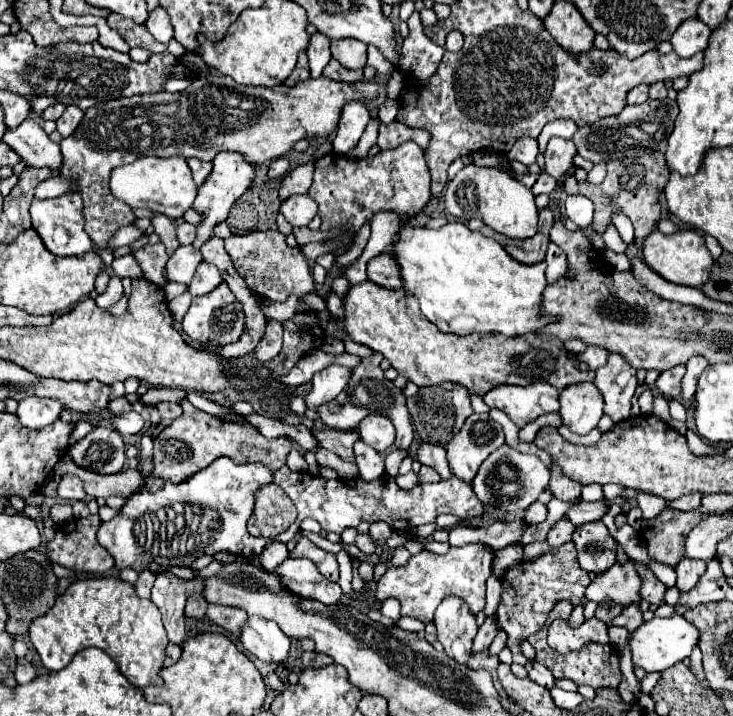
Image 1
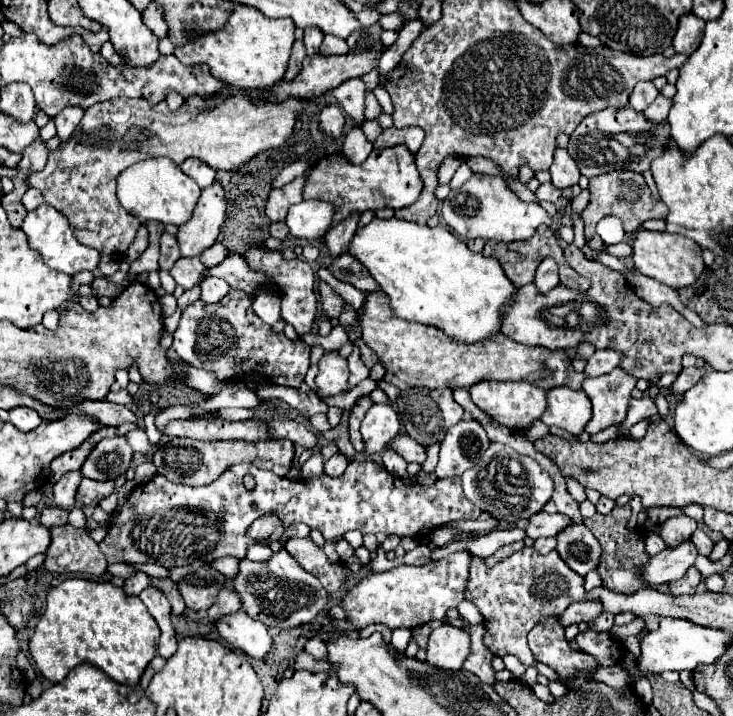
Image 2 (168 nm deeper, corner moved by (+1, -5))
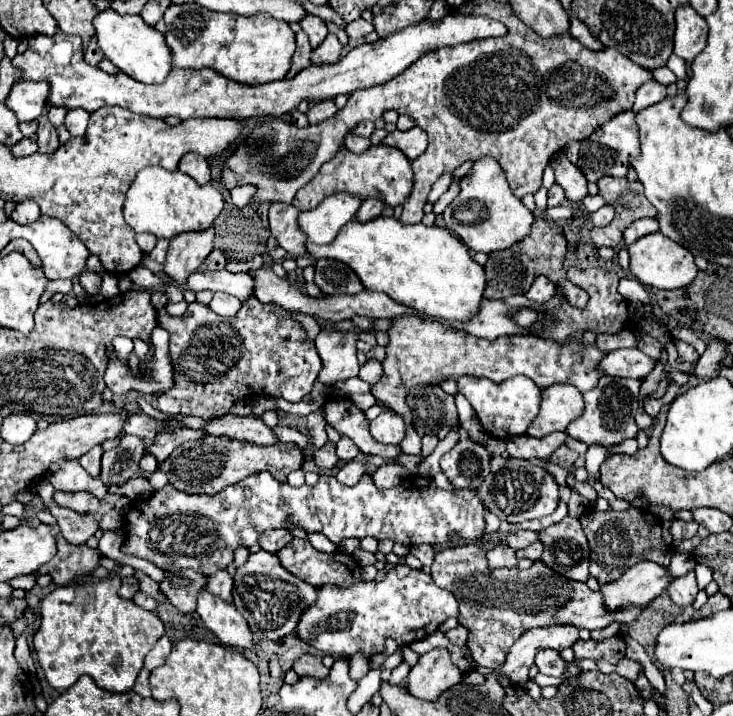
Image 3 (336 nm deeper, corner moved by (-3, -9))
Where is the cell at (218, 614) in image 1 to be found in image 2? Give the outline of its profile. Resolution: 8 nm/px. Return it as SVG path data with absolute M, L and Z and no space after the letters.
M228 582L224 584L224 590L220 590L220 594L216 596L216 602L212 604L212 608L208 610L208 616L210 620L218 620L220 616L226 616L226 614L234 614L242 608L242 602L238 598L238 594L232 590L232 586L228 586Z

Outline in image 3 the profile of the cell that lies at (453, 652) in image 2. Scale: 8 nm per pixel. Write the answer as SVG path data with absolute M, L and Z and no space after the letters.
M434 648L428 654L420 656L418 664L410 670L408 674L408 690L422 700L436 700L444 690L448 690L450 686L458 684L462 680L462 672L460 668L452 662L452 656L446 648Z

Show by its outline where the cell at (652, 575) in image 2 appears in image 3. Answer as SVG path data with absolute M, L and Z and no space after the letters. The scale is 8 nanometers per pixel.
M638 562L628 568L616 582L600 588L604 602L610 610L624 608L628 604L648 604L660 596L674 578L666 566L656 562Z

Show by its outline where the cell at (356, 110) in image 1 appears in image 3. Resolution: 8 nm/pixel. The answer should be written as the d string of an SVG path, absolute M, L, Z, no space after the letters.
M324 100L324 102L318 102L318 104L310 106L310 110L306 112L306 116L308 116L310 124L320 124L320 122L332 118L336 112L338 112L336 104L332 100Z

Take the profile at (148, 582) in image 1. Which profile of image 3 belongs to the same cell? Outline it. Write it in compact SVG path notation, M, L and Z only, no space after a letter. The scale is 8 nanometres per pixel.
M136 576L122 578L122 588L120 588L120 596L122 596L122 598L132 598L132 594L136 594L138 590L140 590L140 586L138 586Z

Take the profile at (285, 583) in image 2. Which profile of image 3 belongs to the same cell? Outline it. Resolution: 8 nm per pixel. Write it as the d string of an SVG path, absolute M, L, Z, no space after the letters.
M260 550L254 552L234 576L234 606L246 618L252 632L260 632L270 640L282 640L292 634L304 614L318 598L318 588L302 582L298 576L288 572L276 554Z

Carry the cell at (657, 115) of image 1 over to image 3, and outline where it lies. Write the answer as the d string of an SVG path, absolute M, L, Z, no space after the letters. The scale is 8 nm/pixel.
M628 110L602 124L600 128L594 130L592 136L580 142L578 168L584 172L588 182L596 182L600 176L626 176L630 170L630 158L638 156L640 156L640 134L636 126L636 112Z

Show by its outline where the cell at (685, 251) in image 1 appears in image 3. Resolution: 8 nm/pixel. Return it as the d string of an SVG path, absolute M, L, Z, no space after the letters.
M660 232L642 236L640 240L636 240L634 244L628 246L630 252L630 272L636 280L640 280L644 286L656 288L656 290L674 290L674 288L684 288L688 286L696 274L698 274L698 266L694 262L694 256L684 250L684 246L672 242L670 238L666 238Z

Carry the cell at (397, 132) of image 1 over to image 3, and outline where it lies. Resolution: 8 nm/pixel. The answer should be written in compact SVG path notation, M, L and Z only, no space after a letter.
M412 128L412 130L406 130L406 132L402 132L402 130L394 130L394 132L390 132L384 140L382 140L382 144L384 146L394 146L394 148L398 148L398 150L402 150L410 160L414 160L416 156L420 156L424 150L426 150L426 146L428 146L428 136L424 134L424 130L420 130L420 128Z

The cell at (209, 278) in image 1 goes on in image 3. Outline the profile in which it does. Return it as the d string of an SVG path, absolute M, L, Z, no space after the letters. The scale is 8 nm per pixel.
M214 292L214 298L208 306L210 306L210 310L214 310L220 316L234 316L240 310L242 302L236 296L230 296L224 292Z

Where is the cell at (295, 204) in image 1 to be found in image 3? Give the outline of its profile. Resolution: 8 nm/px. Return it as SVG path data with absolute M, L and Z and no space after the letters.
M334 194L324 198L316 208L298 214L298 226L314 244L330 244L340 228L352 220L362 200L348 194Z

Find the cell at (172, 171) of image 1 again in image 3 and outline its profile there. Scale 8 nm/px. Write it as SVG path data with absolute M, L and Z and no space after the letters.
M146 166L136 174L132 186L126 192L124 218L134 232L150 232L158 238L170 240L176 234L212 226L222 208L222 194L212 184L200 186L194 178L180 170L168 172L160 166Z

